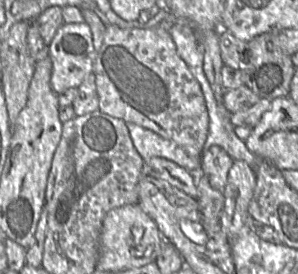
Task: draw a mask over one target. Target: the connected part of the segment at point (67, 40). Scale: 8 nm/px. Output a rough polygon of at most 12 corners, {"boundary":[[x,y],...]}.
{"boundary":[[64,23],[48,44],[52,90],[78,88],[96,55],[86,23]]}

